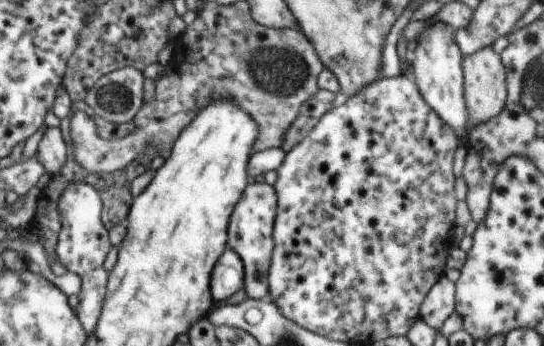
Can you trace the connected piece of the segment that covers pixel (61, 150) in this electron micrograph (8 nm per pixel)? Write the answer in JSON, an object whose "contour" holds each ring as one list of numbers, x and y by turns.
{"contour":[[47,127,42,139,38,143,36,158,45,173,53,176,61,171,61,167,67,161,68,149,64,139,61,137,59,127]]}

